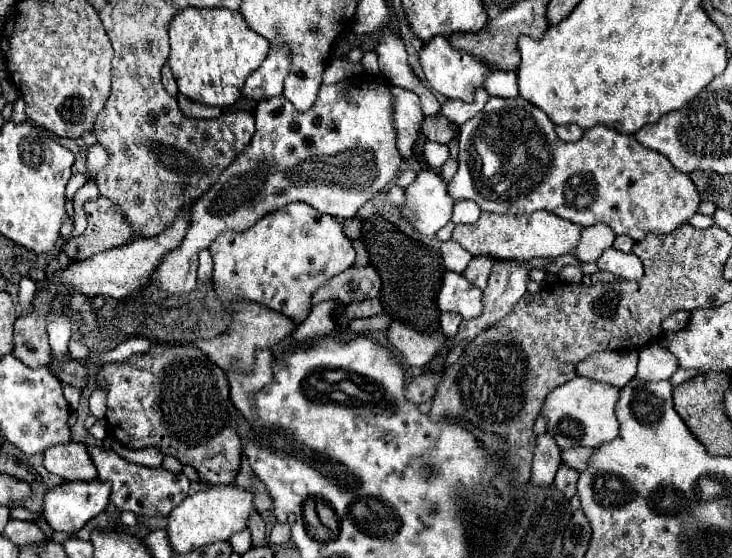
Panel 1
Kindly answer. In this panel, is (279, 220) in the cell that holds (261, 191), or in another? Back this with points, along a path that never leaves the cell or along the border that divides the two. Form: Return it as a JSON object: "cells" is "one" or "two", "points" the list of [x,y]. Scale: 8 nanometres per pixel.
{"cells":"two","points":[[224,234],[230,231],[244,232],[252,225],[255,225],[264,215],[273,213],[275,210],[295,202],[311,205],[320,213],[334,217]]}

